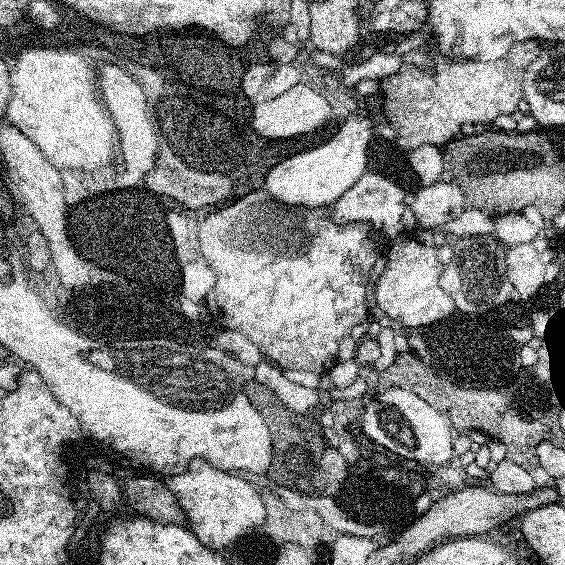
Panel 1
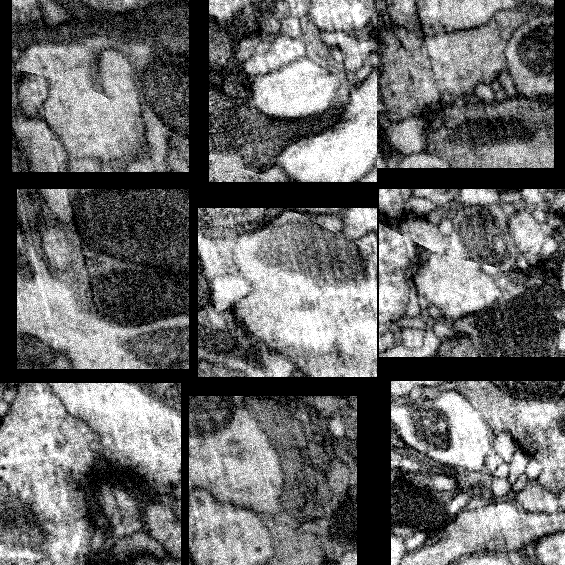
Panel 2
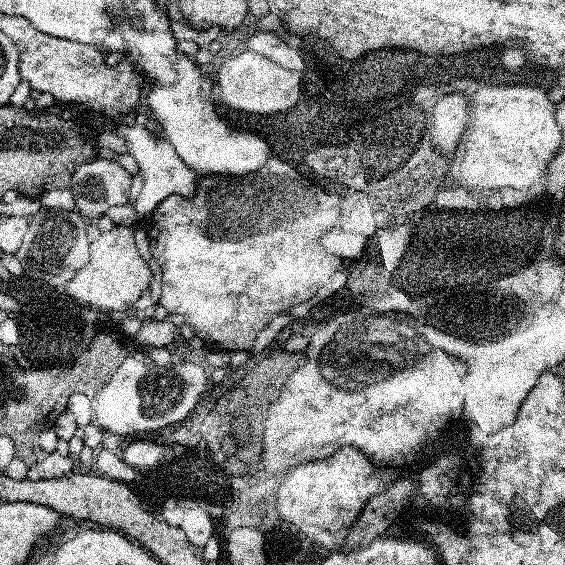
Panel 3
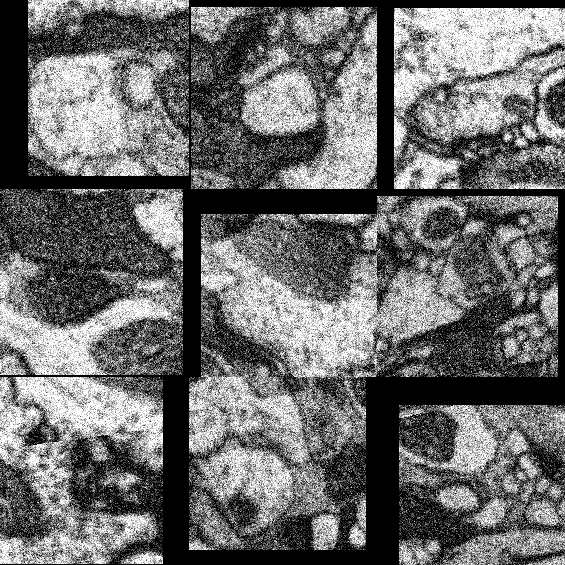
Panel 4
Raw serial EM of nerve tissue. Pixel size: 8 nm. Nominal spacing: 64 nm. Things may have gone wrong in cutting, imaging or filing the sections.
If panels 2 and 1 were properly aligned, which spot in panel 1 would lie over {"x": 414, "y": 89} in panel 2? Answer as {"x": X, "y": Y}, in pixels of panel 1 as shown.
{"x": 434, "y": 120}

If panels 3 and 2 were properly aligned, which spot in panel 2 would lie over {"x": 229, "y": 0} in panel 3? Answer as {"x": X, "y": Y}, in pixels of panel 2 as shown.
{"x": 328, "y": 5}

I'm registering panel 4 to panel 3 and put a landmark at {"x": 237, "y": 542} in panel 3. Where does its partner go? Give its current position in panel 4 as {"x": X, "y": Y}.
{"x": 329, "y": 527}

